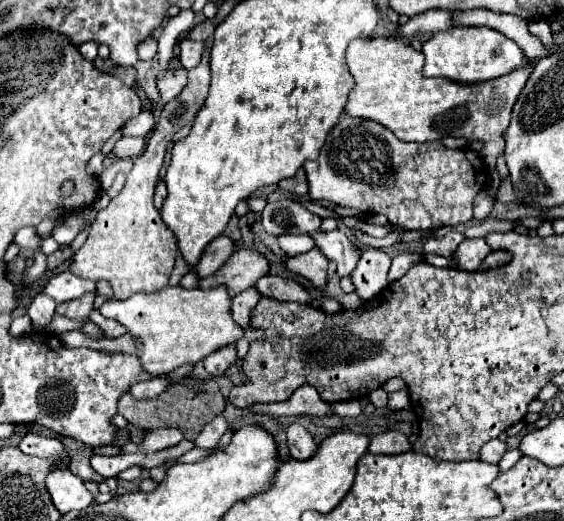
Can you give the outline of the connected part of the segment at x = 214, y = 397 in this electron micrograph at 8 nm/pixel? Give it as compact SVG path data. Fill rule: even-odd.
M193 381L191 385L171 385L167 387L159 397L151 401L137 401L129 393L125 393L119 399L119 415L123 415L127 421L131 421L135 427L141 427L145 431L161 429L161 427L177 427L183 431L185 439L197 439L197 435L203 431L207 423L211 423L225 407L225 397L217 391L217 383L209 381Z

